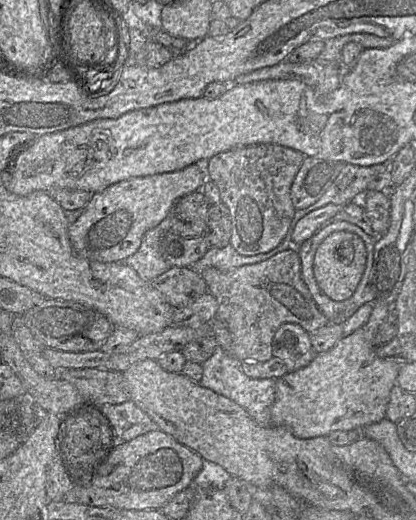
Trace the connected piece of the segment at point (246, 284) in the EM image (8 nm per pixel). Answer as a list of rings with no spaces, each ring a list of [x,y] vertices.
[[[287,249],[265,261],[228,272],[210,267],[201,276],[218,303],[215,319],[223,322],[231,335],[229,353],[240,361],[270,360],[274,336],[284,323],[298,324],[308,333],[328,323],[302,279],[298,249]]]

